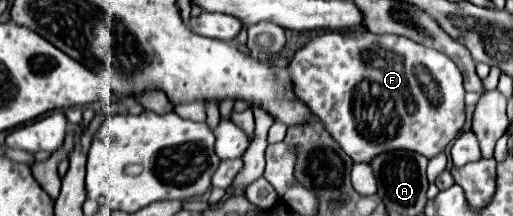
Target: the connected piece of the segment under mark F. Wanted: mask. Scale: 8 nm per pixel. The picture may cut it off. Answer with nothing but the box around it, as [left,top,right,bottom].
[287,30,465,162]

